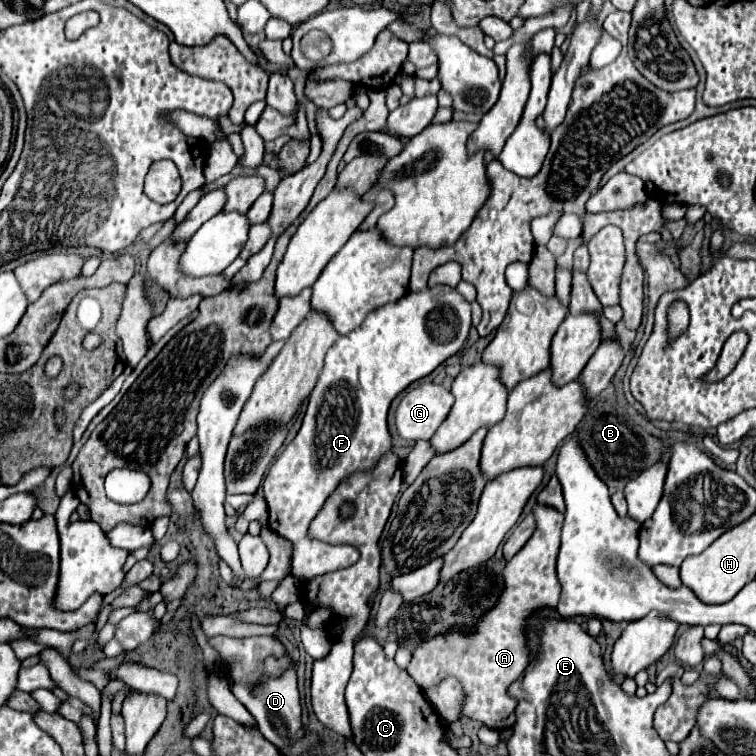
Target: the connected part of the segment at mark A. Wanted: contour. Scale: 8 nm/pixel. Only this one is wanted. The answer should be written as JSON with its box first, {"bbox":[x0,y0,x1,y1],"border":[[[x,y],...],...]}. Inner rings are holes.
{"bbox":[407,502,563,730],"border":[[[537,502],[533,508],[533,516],[537,528],[531,540],[511,558],[511,562],[507,562],[507,568],[503,570],[505,590],[497,606],[483,616],[473,632],[455,628],[445,636],[423,642],[413,652],[413,660],[407,668],[411,678],[421,688],[433,688],[435,684],[439,684],[439,680],[455,676],[461,682],[465,694],[461,716],[479,720],[495,730],[511,728],[515,724],[515,720],[511,720],[515,716],[515,700],[507,694],[507,688],[521,676],[521,672],[529,664],[529,650],[525,646],[523,634],[525,618],[539,608],[555,608],[561,592],[555,572],[555,560],[559,554],[563,512]]]}

